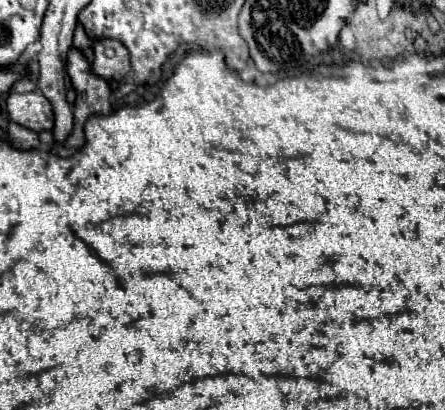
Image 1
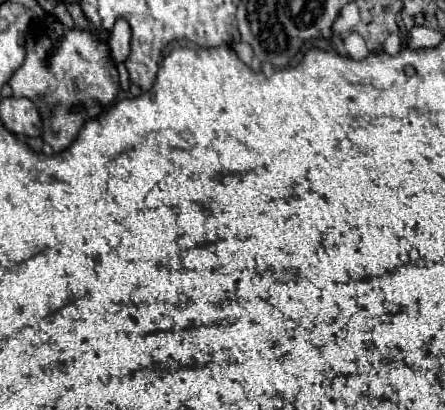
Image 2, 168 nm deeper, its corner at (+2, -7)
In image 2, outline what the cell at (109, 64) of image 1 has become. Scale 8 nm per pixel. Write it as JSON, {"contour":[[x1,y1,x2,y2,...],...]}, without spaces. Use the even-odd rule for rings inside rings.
{"contour":[[121,17,115,21,115,27,111,31,109,47,111,47,111,57,115,63,121,63,129,55,129,43,131,43,131,27,129,23]]}

